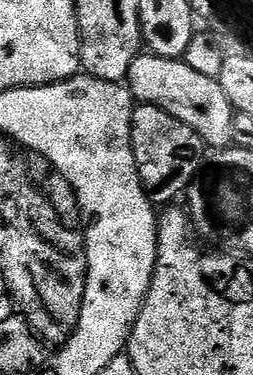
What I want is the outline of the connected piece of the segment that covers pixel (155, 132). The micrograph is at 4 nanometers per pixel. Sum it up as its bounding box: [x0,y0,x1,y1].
[130,104,204,206]

